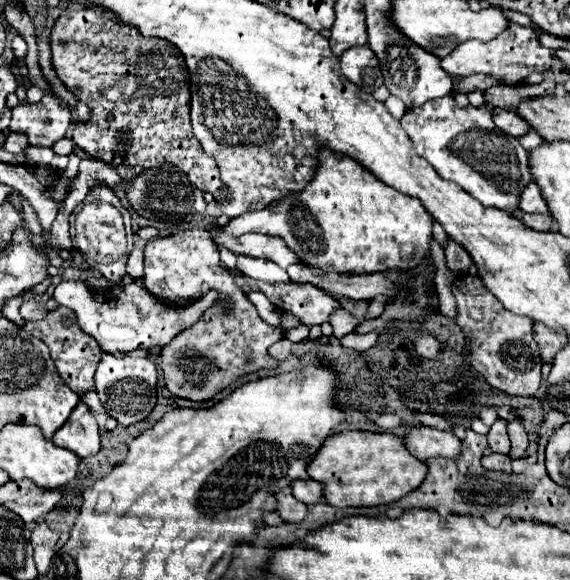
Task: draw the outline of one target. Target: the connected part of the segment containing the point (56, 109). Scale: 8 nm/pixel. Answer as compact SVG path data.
M44 95L38 103L32 105L32 109L26 109L24 113L16 111L16 121L12 111L12 121L8 129L28 133L30 145L52 147L58 139L66 137L66 131L72 123L72 111L66 109L68 109L66 101L58 99L56 95Z

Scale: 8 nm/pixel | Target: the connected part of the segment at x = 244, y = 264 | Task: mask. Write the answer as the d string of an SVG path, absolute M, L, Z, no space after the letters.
M238 257L238 271L242 271L242 275L246 275L246 277L260 279L270 285L290 281L290 277L284 269L272 265L270 261L252 261L252 257Z

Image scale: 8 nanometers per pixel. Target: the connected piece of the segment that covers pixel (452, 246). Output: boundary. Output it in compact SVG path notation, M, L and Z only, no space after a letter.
M448 241L446 245L446 265L454 273L466 273L472 265L472 259L468 257L466 249L462 245L456 245L454 241Z

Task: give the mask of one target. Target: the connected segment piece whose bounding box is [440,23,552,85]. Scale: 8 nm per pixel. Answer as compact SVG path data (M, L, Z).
M510 23L496 39L488 41L488 43L482 43L482 41L464 41L460 43L450 55L446 55L442 61L440 61L442 69L452 75L452 77L468 77L468 75L476 75L476 73L488 73L488 75L494 75L494 77L500 77L506 85L518 85L526 75L530 73L546 73L552 65L552 51L546 49L532 27L522 27L522 25L516 25L516 23Z

